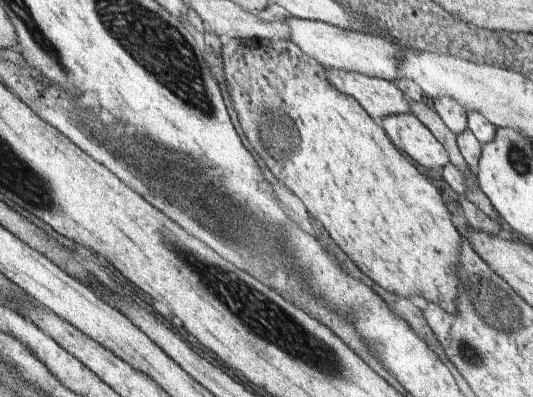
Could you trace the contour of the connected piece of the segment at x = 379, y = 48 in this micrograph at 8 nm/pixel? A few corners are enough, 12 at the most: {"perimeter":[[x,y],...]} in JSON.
{"perimeter":[[290,18],[291,40],[326,67],[397,83],[401,46]]}

